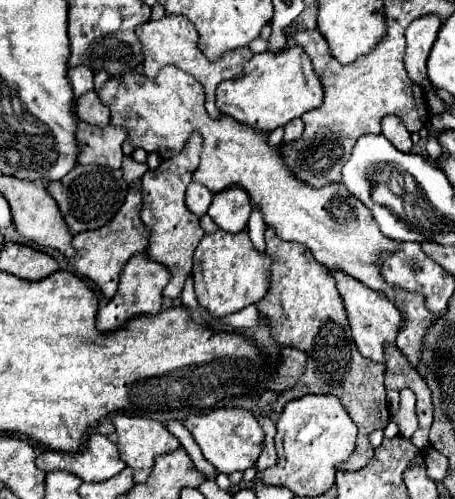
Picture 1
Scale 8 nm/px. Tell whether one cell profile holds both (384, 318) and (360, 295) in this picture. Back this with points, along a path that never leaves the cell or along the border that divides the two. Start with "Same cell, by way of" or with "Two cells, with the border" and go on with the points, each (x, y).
Same cell, by way of (371, 307)

